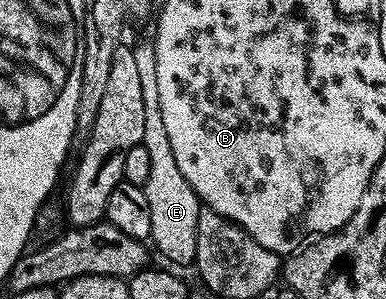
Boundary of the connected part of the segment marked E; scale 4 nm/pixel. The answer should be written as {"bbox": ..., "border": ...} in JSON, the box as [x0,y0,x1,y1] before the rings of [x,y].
{"bbox":[136,46,203,268],"border":[[[152,46],[136,48],[139,61],[139,74],[143,76],[143,97],[147,109],[147,125],[143,151],[150,161],[150,177],[144,184],[147,199],[151,203],[151,243],[169,263],[178,263],[181,267],[192,268],[197,262],[197,234],[199,233],[199,217],[203,210],[200,197],[193,186],[183,177],[179,169],[179,161],[175,161],[175,153],[171,149],[171,141],[167,137],[167,129],[163,125],[163,117],[159,109],[159,85],[157,84],[157,53]]]}

